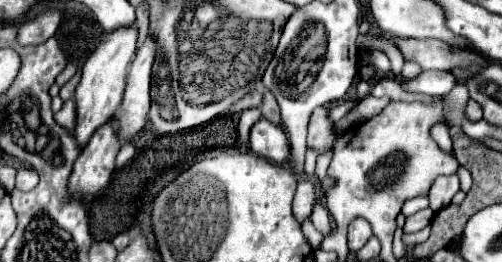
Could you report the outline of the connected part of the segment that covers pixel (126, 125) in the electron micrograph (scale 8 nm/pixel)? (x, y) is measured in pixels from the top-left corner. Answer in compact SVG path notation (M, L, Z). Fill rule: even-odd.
M146 37L144 45L138 49L136 59L130 65L130 73L126 79L126 93L122 101L122 113L118 115L120 123L120 139L128 141L134 137L144 125L150 109L150 75L156 59L158 41L154 37Z

